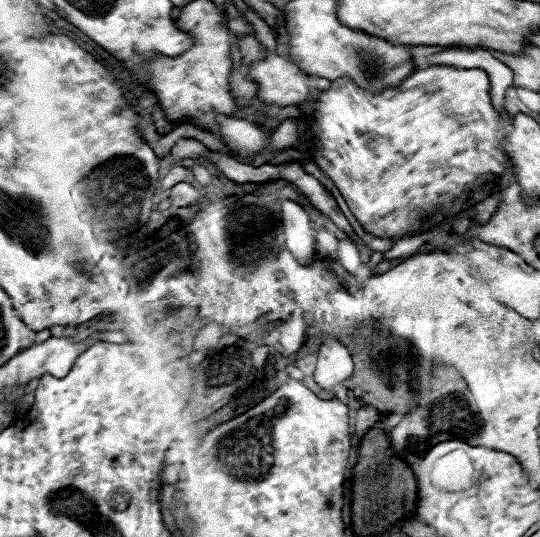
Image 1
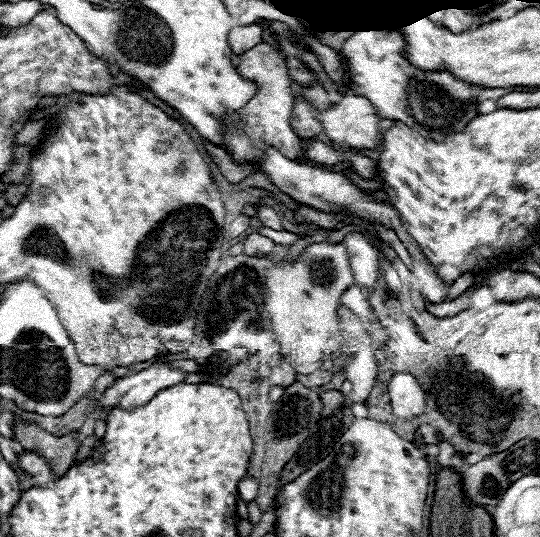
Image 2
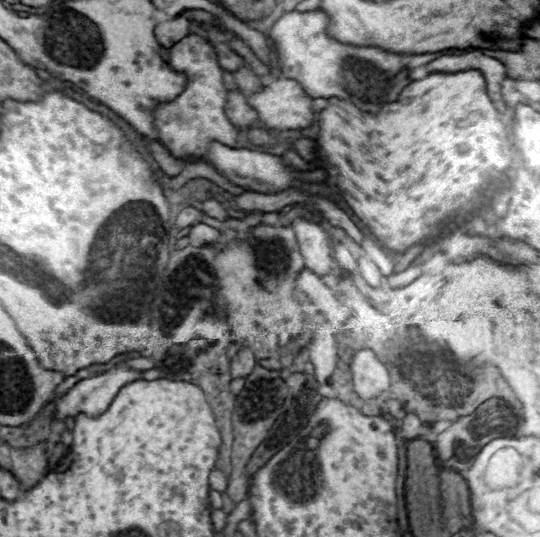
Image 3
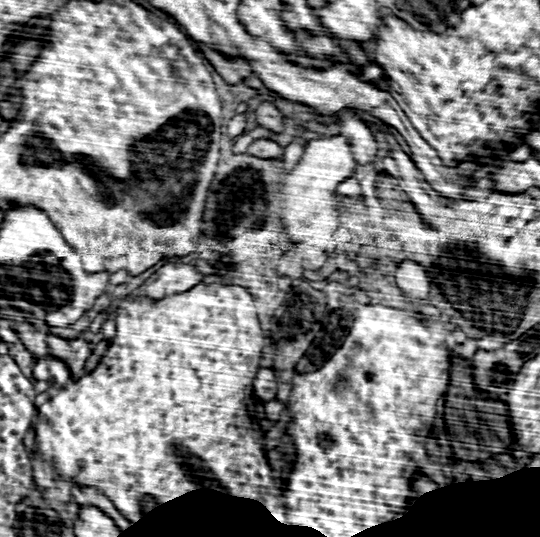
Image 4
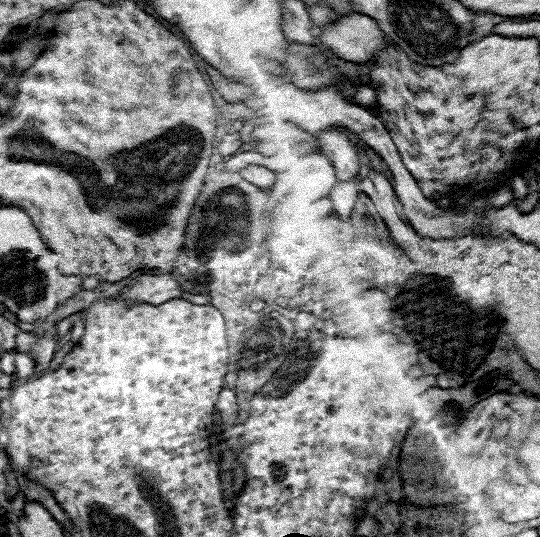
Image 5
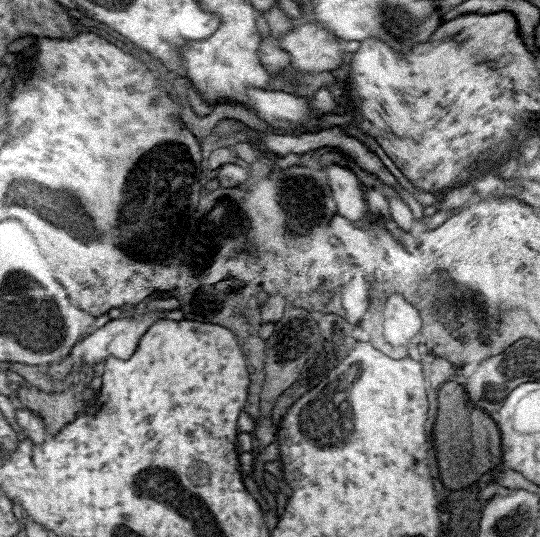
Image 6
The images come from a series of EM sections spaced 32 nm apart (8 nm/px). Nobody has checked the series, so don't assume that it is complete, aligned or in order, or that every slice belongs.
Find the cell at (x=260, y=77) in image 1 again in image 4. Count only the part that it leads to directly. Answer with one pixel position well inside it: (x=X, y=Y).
(x=354, y=15)

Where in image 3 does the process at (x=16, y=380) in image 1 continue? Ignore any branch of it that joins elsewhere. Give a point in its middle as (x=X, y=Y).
(x=93, y=396)

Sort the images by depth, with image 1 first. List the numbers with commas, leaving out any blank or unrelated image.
1, 6, 3, 2, 4, 5

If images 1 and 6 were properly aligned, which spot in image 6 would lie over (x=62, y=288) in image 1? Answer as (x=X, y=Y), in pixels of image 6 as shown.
(x=115, y=271)

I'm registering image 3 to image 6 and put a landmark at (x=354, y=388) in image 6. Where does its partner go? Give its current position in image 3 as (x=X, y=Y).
(x=324, y=445)

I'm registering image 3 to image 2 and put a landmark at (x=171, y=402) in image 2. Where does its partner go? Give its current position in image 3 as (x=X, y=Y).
(x=135, y=400)

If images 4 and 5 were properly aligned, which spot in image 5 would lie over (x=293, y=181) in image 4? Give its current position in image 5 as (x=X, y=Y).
(x=279, y=207)

